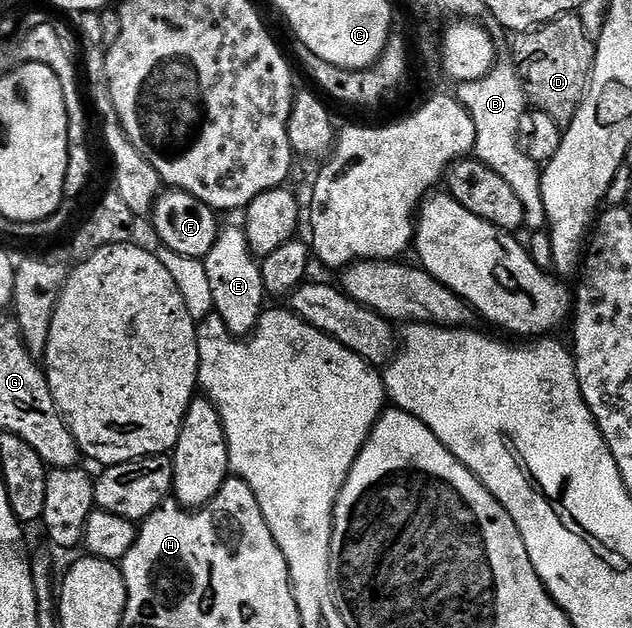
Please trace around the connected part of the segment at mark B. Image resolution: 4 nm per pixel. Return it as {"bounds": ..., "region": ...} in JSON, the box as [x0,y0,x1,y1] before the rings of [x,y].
{"bounds":[458,60,546,230],"region":[[[500,60],[481,79],[465,81],[458,86],[459,101],[467,108],[473,123],[477,127],[477,139],[473,150],[478,160],[486,163],[490,169],[497,171],[525,207],[525,225],[529,230],[546,230],[545,199],[541,199],[540,162],[529,159],[519,146],[519,128],[523,114],[528,112],[527,92],[523,89],[523,80],[519,78],[519,70],[510,60]]]}

